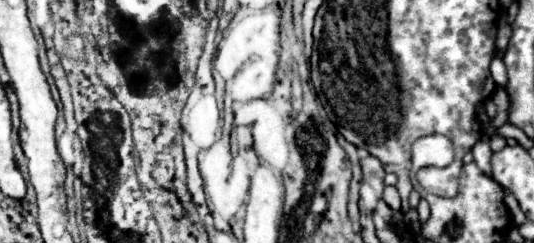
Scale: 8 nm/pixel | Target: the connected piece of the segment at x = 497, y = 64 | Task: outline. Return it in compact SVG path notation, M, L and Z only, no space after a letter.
M494 58L494 60L492 60L490 72L492 72L492 78L496 80L496 84L500 84L500 86L506 84L506 68L504 68L504 64L502 64L500 58Z

